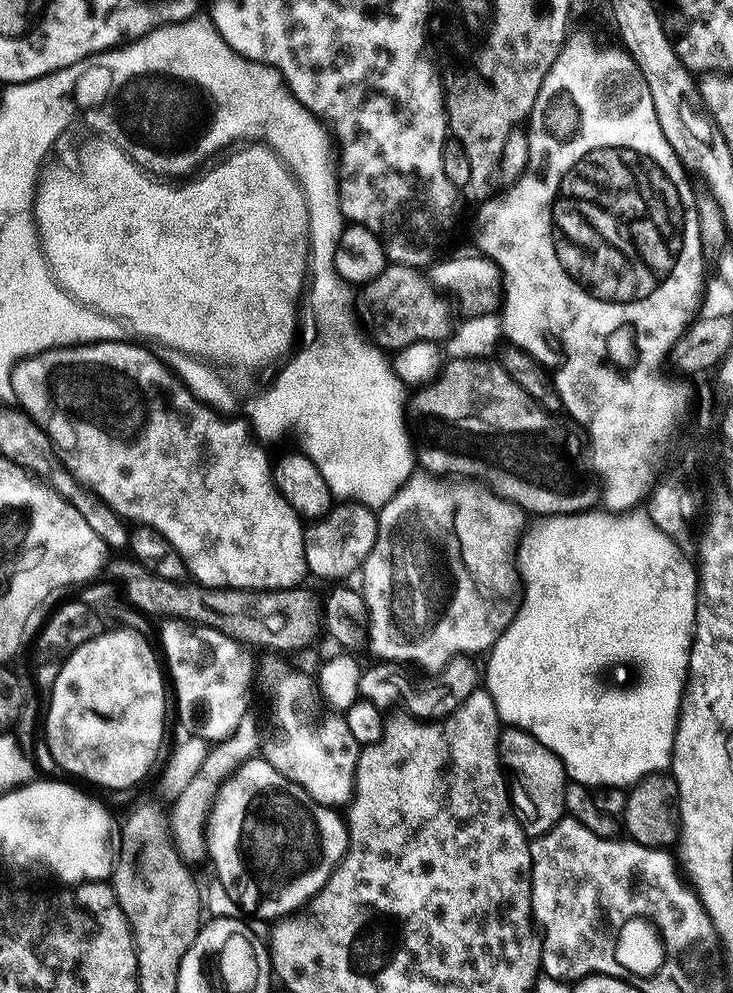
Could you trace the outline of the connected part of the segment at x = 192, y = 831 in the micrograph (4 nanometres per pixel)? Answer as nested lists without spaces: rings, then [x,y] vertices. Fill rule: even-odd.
[[[246,715],[242,718],[242,722],[238,722],[238,730],[234,730],[230,738],[213,743],[209,747],[202,766],[198,766],[198,774],[194,774],[194,778],[190,778],[190,782],[186,785],[186,790],[182,790],[182,794],[178,794],[178,798],[171,801],[172,813],[169,811],[166,816],[168,834],[172,839],[173,847],[176,848],[176,853],[185,864],[197,866],[196,864],[205,863],[208,855],[206,823],[216,791],[238,765],[245,760],[253,759],[258,749],[257,734],[253,731],[252,718]]]

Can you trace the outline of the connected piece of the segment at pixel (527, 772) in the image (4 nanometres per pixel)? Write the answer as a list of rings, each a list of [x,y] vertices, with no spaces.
[[[505,727],[500,734],[500,763],[510,777],[512,807],[525,836],[535,838],[546,834],[546,830],[564,819],[564,764],[538,738],[520,728]]]

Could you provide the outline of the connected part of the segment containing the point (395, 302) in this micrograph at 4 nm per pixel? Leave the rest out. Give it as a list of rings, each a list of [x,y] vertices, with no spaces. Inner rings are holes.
[[[394,263],[385,266],[378,278],[363,285],[358,296],[371,337],[385,350],[399,350],[423,340],[447,341],[454,329],[452,308],[448,302],[449,297],[421,269]]]

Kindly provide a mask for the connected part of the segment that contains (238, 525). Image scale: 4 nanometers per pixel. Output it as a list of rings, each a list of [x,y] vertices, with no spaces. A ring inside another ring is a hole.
[[[102,340],[98,344],[71,344],[69,348],[51,348],[45,352],[39,352],[37,356],[28,356],[25,360],[19,360],[12,371],[12,395],[15,403],[19,405],[30,419],[40,428],[47,431],[48,436],[52,439],[52,447],[56,449],[56,455],[60,457],[61,462],[70,470],[73,477],[80,481],[88,491],[92,492],[106,506],[110,506],[110,510],[114,510],[119,516],[128,522],[139,522],[148,528],[158,530],[158,534],[162,534],[170,542],[172,549],[178,553],[184,560],[184,567],[187,575],[191,577],[197,584],[205,584],[208,588],[251,588],[254,591],[278,591],[280,588],[295,588],[305,583],[304,576],[309,575],[308,563],[306,562],[306,554],[304,553],[304,529],[302,517],[294,511],[290,506],[290,502],[286,502],[286,498],[282,498],[282,494],[276,489],[276,483],[272,477],[273,461],[268,460],[268,456],[263,452],[261,445],[254,439],[253,433],[250,431],[249,425],[240,418],[225,418],[215,408],[208,407],[203,400],[198,399],[190,389],[186,387],[183,379],[169,365],[164,364],[160,357],[153,354],[148,348],[143,348],[141,344],[129,344],[122,340]]]

